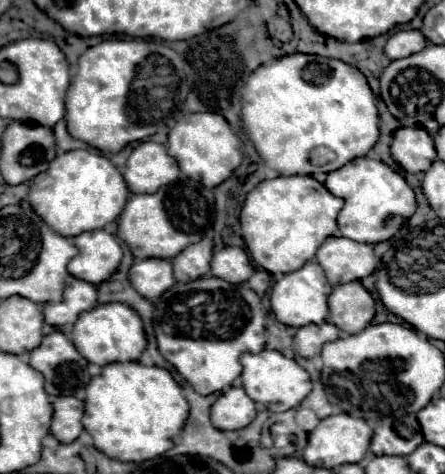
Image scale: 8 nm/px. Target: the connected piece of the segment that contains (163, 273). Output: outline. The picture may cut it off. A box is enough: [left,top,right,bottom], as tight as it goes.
[129,259,175,301]

